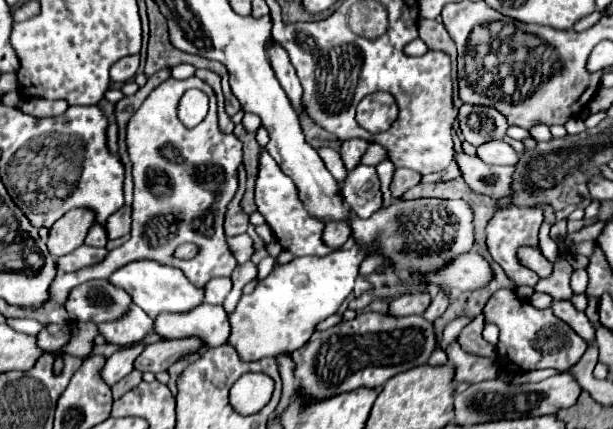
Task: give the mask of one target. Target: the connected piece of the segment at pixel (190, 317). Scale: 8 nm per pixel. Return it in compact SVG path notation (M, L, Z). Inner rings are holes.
M199 304L193 312L171 316L163 314L153 320L153 332L161 338L199 336L207 346L221 346L227 342L229 324L223 306Z

